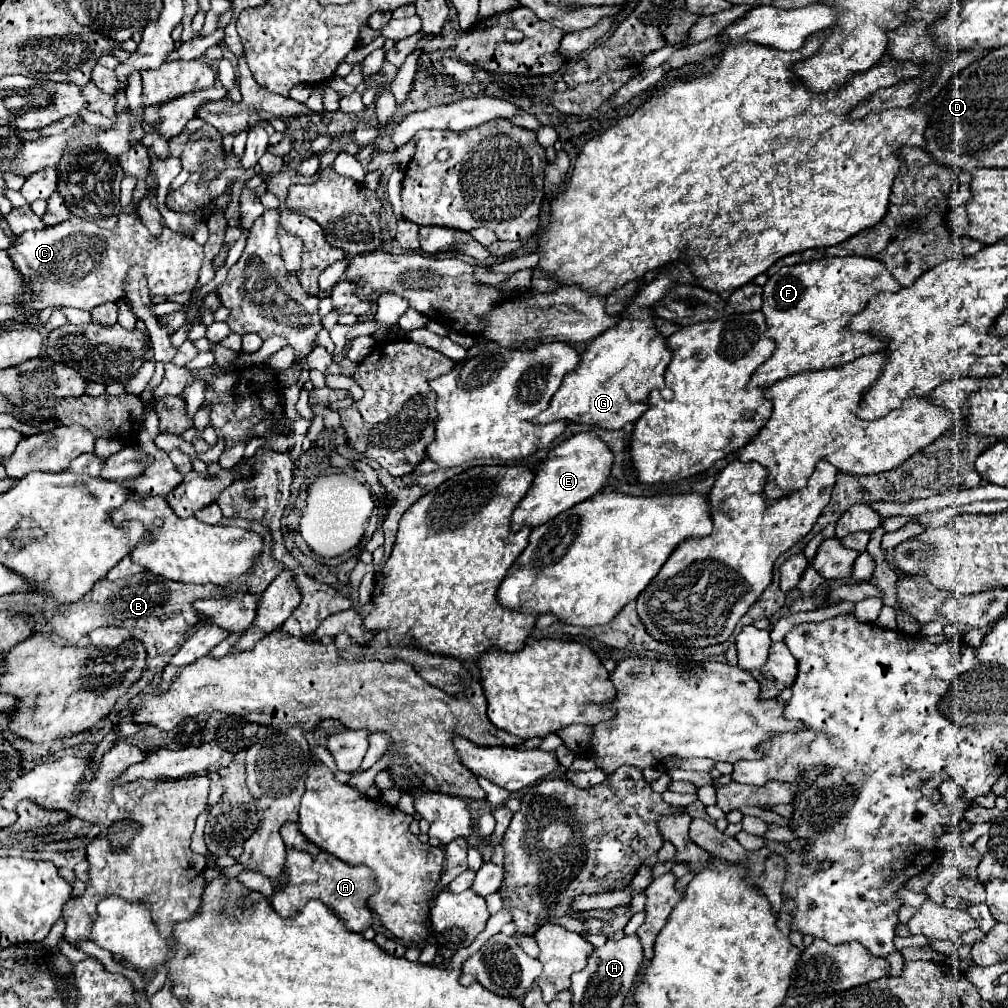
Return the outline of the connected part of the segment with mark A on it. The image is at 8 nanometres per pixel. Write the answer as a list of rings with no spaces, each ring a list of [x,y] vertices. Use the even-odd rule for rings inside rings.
[[[287,848],[285,870],[289,874],[289,884],[285,888],[277,890],[269,898],[273,910],[279,916],[283,916],[283,918],[297,916],[297,912],[309,900],[317,898],[323,904],[327,904],[343,920],[347,930],[365,932],[373,924],[373,912],[371,912],[367,902],[377,892],[377,884],[375,884],[373,872],[369,868],[365,868],[365,866],[349,866],[349,864],[341,862],[339,858],[335,858],[333,854],[327,854],[327,852],[311,856],[311,854],[305,854],[301,850],[297,852],[293,848]]]

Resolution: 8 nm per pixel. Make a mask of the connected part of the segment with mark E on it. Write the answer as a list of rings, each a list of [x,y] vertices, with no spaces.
[[[583,432],[563,440],[545,456],[545,460],[535,470],[531,488],[527,490],[525,498],[519,502],[519,506],[511,516],[511,530],[519,532],[523,526],[529,528],[541,526],[551,518],[555,518],[557,514],[591,498],[607,482],[611,464],[613,464],[613,452],[593,432]]]

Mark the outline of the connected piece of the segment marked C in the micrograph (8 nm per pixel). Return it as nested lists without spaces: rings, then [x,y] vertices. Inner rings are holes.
[[[135,204],[121,210],[119,224],[113,230],[101,230],[93,222],[83,222],[81,218],[71,216],[57,226],[37,230],[37,232],[35,230],[23,232],[13,240],[13,246],[9,246],[7,254],[13,260],[15,270],[21,274],[25,288],[33,294],[25,304],[21,304],[25,310],[45,310],[47,306],[91,310],[105,302],[117,302],[119,298],[125,298],[123,282],[131,264],[139,264],[145,268],[151,296],[157,296],[157,294],[173,296],[181,292],[191,292],[197,284],[199,268],[203,262],[203,248],[193,238],[183,238],[169,228],[163,228],[163,234],[157,238],[149,236],[149,230],[141,224],[139,216],[135,214]]]

